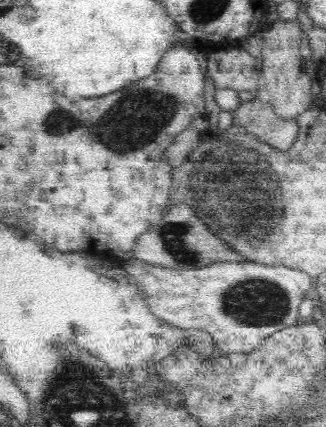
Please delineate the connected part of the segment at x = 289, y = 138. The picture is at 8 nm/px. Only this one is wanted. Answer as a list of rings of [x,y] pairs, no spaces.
[[[257,98],[239,104],[233,111],[232,123],[279,151],[293,146],[299,131],[296,119],[277,117],[270,102],[263,103]]]

